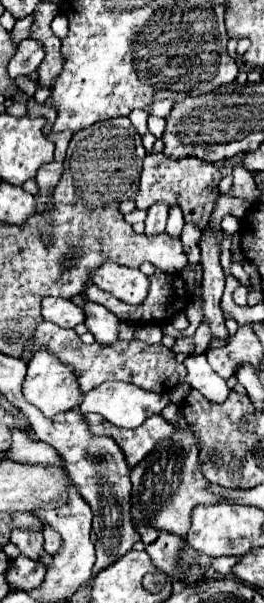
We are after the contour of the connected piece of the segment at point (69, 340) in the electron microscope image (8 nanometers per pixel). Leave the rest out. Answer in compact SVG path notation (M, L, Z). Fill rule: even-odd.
M43 320L35 328L33 338L29 338L29 342L25 342L25 354L21 354L21 360L29 362L35 354L35 350L41 350L43 346L47 348L49 354L53 354L63 364L73 368L81 392L89 392L107 380L123 380L123 382L141 386L143 390L167 394L169 390L173 390L177 384L181 384L185 380L185 366L179 364L175 360L175 352L165 348L163 344L145 344L139 340L131 340L131 342L119 340L113 346L101 346L97 342L87 346L81 342L81 338L75 330L59 328L57 324Z

